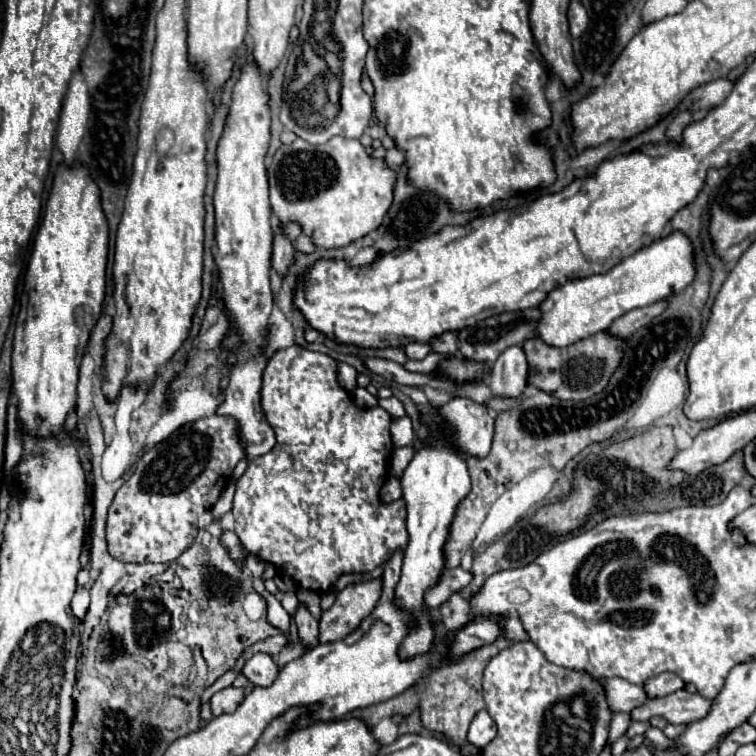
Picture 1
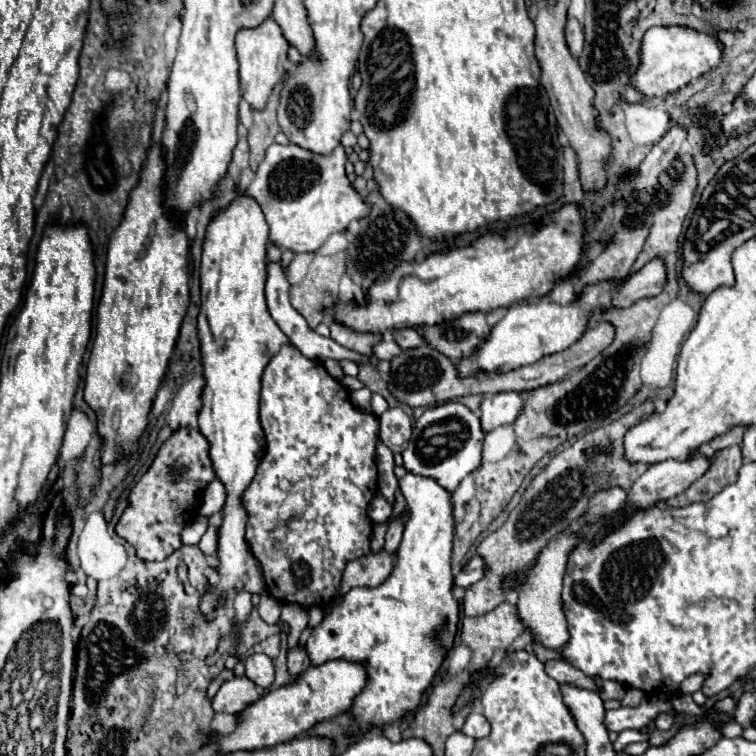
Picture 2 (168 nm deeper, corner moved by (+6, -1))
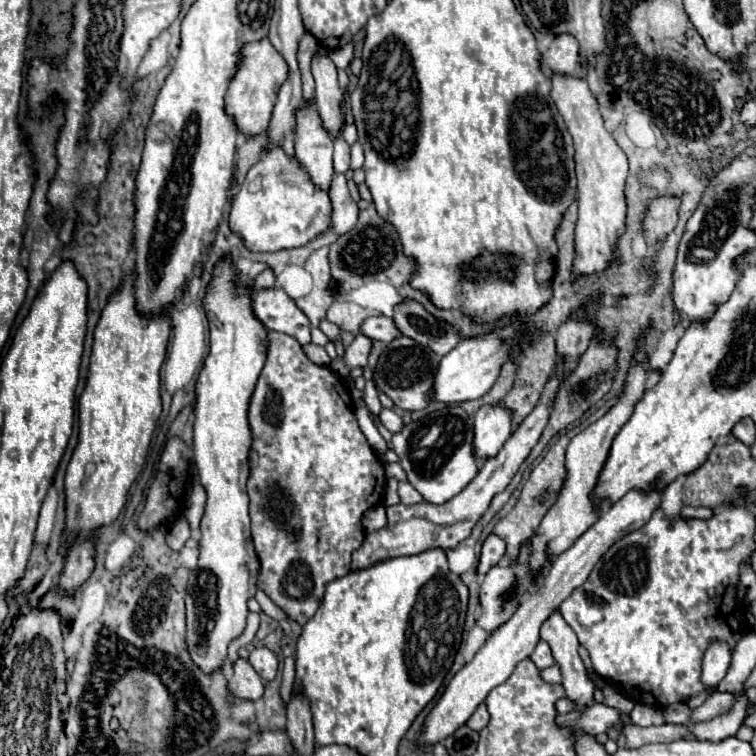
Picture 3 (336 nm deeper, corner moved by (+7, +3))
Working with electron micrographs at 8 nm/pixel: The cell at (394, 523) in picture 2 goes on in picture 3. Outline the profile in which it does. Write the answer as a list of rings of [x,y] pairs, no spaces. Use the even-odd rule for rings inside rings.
[[[365,367],[365,373],[363,373],[363,377],[367,379],[367,387],[365,387],[365,395],[363,395],[363,399],[365,399],[365,403],[367,403],[367,407],[369,407],[369,411],[371,411],[371,415],[375,417],[375,419],[379,419],[379,413],[381,413],[381,401],[379,401],[379,397],[377,397],[377,391],[375,391],[375,385],[371,383],[371,371]]]

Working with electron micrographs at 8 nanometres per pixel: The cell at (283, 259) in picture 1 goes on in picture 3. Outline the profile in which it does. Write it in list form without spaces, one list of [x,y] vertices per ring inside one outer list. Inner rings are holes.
[[[259,289],[253,295],[253,311],[267,329],[291,335],[301,345],[307,345],[311,341],[311,325],[307,321],[307,315],[283,289]]]

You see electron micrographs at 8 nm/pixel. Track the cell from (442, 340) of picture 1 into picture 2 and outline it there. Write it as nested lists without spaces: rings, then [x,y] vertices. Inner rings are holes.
[[[402,327],[402,329],[394,329],[392,331],[394,335],[394,341],[402,347],[402,349],[410,349],[410,347],[416,347],[416,345],[422,345],[424,339],[420,337],[420,333],[412,327]]]

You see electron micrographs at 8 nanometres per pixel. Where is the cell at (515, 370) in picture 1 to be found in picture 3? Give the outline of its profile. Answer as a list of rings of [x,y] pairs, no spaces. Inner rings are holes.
[[[483,405],[475,413],[475,455],[493,457],[511,435],[513,411],[505,405]]]

